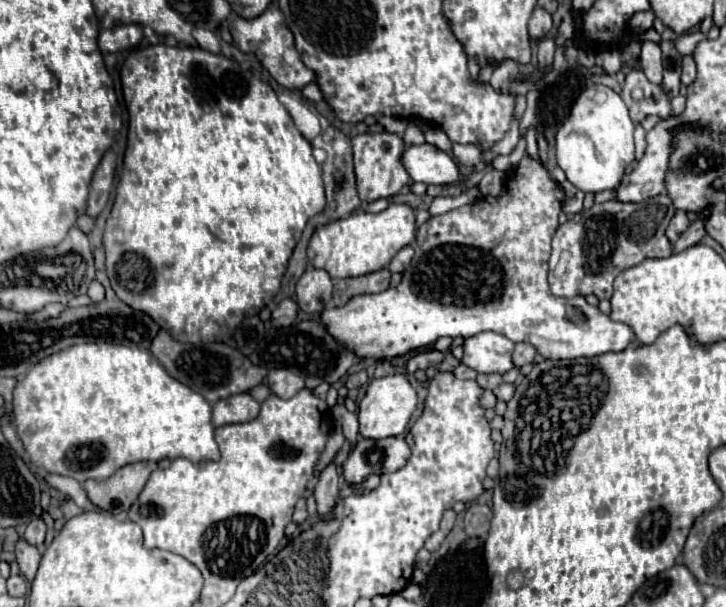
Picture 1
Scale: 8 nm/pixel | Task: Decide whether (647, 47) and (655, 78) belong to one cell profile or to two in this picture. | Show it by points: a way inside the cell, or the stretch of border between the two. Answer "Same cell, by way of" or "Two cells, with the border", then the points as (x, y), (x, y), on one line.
Same cell, by way of (650, 63)

